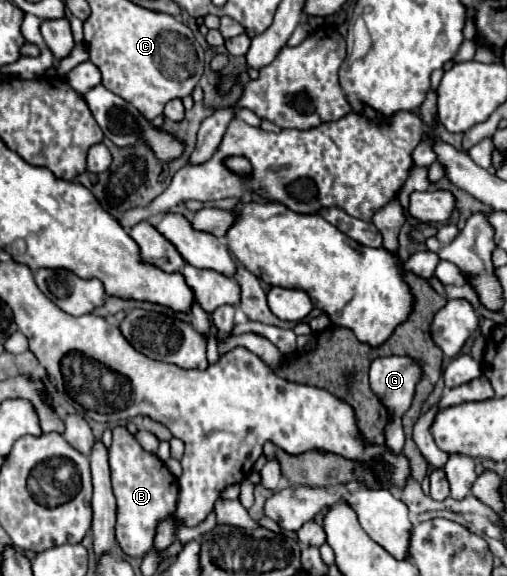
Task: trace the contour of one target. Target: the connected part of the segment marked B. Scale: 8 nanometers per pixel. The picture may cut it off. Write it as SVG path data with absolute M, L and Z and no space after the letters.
M121 425L113 429L113 443L109 447L109 465L113 493L117 499L117 525L115 537L119 547L129 557L143 557L153 549L157 525L165 519L175 517L179 483L167 469L167 465L153 453L141 449L135 437Z

